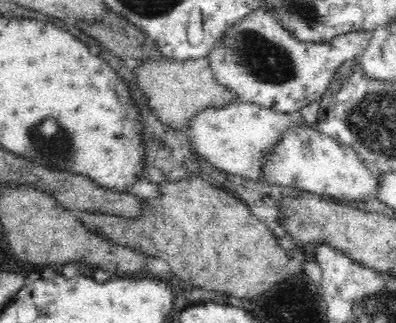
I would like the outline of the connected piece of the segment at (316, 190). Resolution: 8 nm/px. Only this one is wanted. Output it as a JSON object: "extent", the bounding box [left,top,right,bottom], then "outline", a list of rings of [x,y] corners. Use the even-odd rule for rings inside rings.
{"extent":[259,123,377,202],"outline":[[[298,123],[283,130],[280,140],[261,154],[263,161],[259,166],[261,180],[270,184],[280,184],[299,188],[304,194],[314,194],[342,200],[342,202],[361,202],[375,197],[377,176],[363,167],[361,157],[352,148],[332,139],[328,133],[318,131],[314,125]]]}

